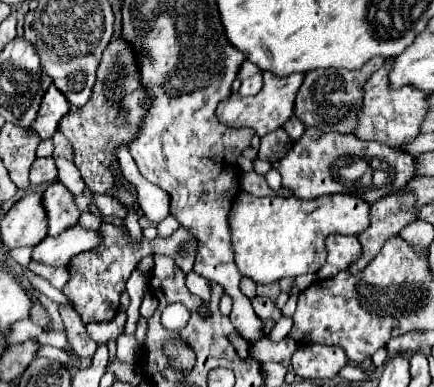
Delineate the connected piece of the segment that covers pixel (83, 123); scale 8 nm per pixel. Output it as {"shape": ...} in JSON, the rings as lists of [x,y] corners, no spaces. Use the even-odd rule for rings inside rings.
{"shape":[[[117,36],[115,40],[111,40],[107,50],[103,52],[103,60],[97,68],[97,82],[93,86],[91,100],[83,108],[77,108],[75,112],[65,114],[59,124],[59,132],[63,132],[73,146],[73,152],[75,152],[73,164],[81,172],[85,186],[91,192],[115,196],[127,206],[133,206],[135,198],[123,188],[123,182],[117,176],[121,174],[119,164],[113,166],[111,162],[117,154],[117,148],[121,144],[131,142],[137,136],[139,124],[145,118],[145,108],[147,108],[145,94],[147,92],[141,88],[143,86],[141,86],[141,76],[137,70],[135,54],[131,46]],[[113,168],[117,174],[111,174]]]}

